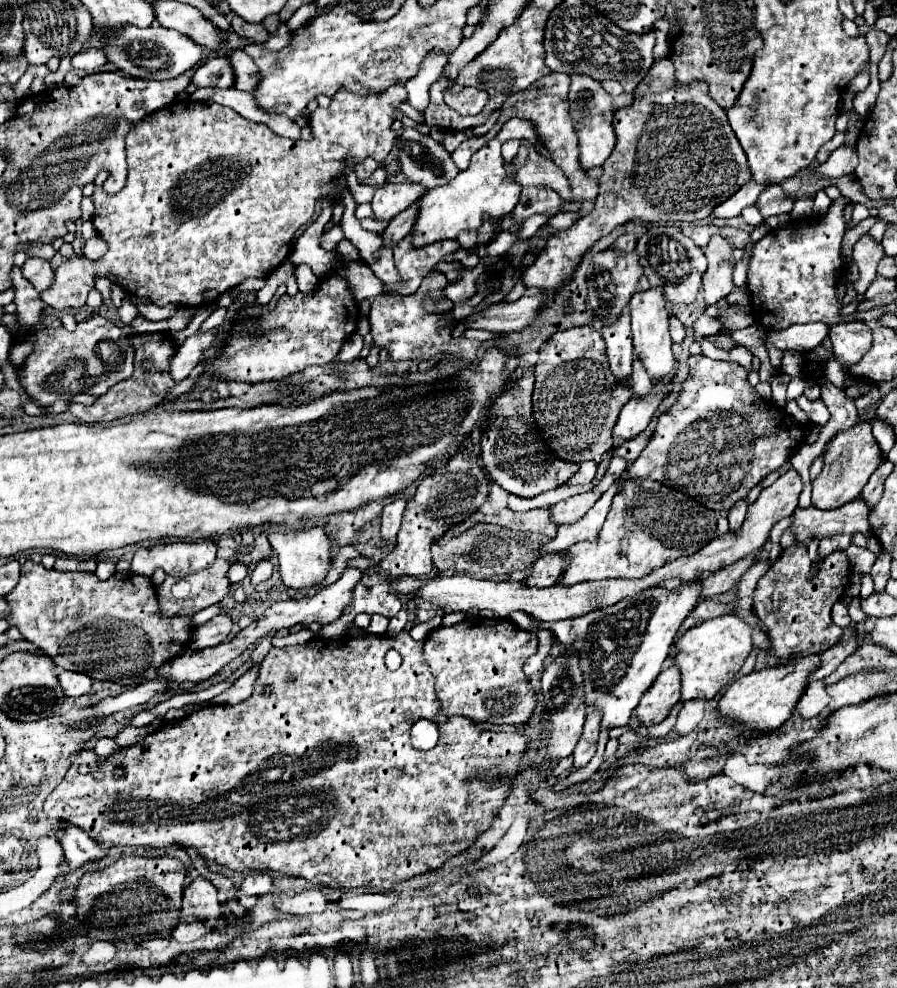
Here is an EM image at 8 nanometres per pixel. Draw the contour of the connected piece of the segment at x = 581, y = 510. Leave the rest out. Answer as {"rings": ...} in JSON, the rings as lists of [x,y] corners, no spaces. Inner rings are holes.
{"rings":[[[589,492],[589,494],[579,494],[569,500],[563,500],[551,508],[551,518],[557,524],[577,522],[579,518],[583,518],[583,514],[587,514],[593,508],[593,504],[599,500],[599,496],[601,494],[597,494],[597,492]]]}

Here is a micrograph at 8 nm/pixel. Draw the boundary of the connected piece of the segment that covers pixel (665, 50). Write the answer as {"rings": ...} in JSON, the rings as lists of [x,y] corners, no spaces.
{"rings":[[[655,30],[655,34],[657,34],[657,44],[655,44],[653,56],[655,56],[655,60],[667,58],[667,56],[669,56],[669,44],[667,44],[667,36],[665,36],[665,34],[661,34],[659,30]]]}

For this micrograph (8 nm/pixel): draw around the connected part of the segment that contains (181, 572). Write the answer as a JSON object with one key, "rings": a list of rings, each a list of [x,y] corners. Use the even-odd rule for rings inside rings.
{"rings":[[[173,542],[155,548],[139,548],[131,562],[131,572],[151,576],[155,568],[163,568],[171,576],[185,576],[209,568],[217,558],[215,542]]]}

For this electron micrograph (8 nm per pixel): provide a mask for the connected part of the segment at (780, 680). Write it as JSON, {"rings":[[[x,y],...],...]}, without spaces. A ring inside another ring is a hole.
{"rings":[[[809,654],[809,656],[793,658],[789,662],[781,662],[779,666],[751,672],[749,676],[739,678],[727,688],[727,692],[719,700],[719,714],[721,716],[735,714],[733,716],[735,728],[757,726],[763,732],[777,730],[779,726],[783,726],[783,722],[787,722],[793,716],[793,710],[797,702],[801,700],[801,696],[805,694],[805,688],[809,684],[807,678],[811,670],[817,670],[817,666],[821,666],[819,662],[821,662],[821,654]]]}

